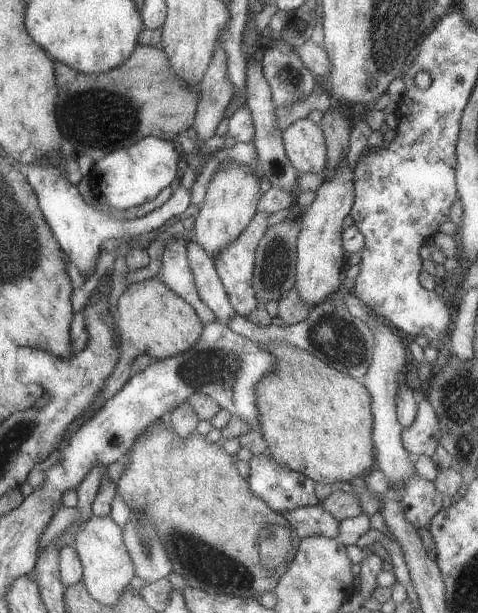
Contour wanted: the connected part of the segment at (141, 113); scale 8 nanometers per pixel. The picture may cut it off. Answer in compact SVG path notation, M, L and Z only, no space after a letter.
M139 44L125 63L105 73L86 74L59 62L55 62L55 69L59 88L57 123L61 127L63 137L73 145L74 154L77 156L87 155L96 162L111 152L131 147L147 136L173 140L177 135L186 135L189 126L195 123L195 113L201 95L197 88L191 89L185 79L173 73L169 57L161 47Z

